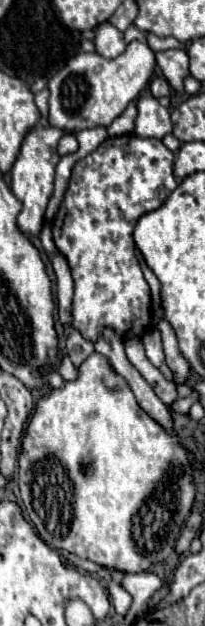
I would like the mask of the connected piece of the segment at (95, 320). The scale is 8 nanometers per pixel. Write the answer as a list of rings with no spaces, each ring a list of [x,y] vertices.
[[[121,135],[105,139],[93,153],[73,165],[69,187],[53,219],[53,241],[65,255],[73,281],[73,327],[91,343],[103,329],[113,329],[123,341],[141,339],[151,331],[151,293],[131,239],[141,215],[159,209],[175,191],[175,155],[159,139]]]

